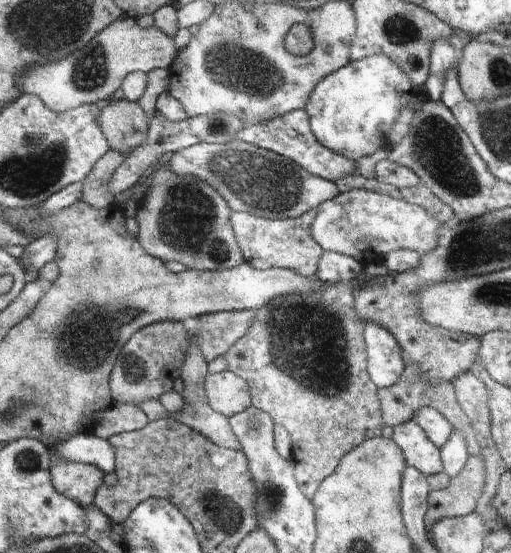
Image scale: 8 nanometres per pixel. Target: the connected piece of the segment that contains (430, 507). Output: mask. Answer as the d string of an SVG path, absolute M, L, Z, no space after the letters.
M471 455L445 489L430 490L424 517L426 533L437 520L465 517L475 512L485 489L486 461L481 455Z

